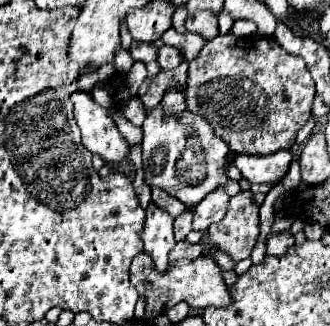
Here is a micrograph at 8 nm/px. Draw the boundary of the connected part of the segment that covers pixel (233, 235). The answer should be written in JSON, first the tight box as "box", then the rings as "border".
{"box":[208,191,260,261],"border":[[[240,191],[230,197],[224,219],[208,229],[208,241],[232,261],[248,259],[260,235],[258,211],[260,207],[254,203],[252,191]]]}

